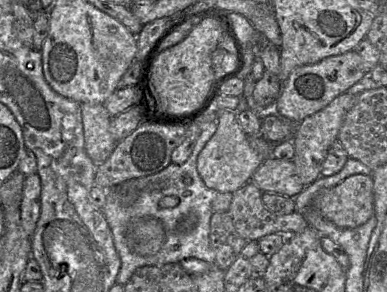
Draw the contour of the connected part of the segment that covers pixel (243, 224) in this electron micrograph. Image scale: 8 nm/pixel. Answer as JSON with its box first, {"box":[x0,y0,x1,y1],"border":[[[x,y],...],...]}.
{"box":[228,181,309,241],"border":[[[251,181],[233,193],[228,212],[233,224],[247,241],[258,241],[262,237],[278,234],[297,234],[309,227],[300,212],[275,214],[262,202],[262,191]]]}

